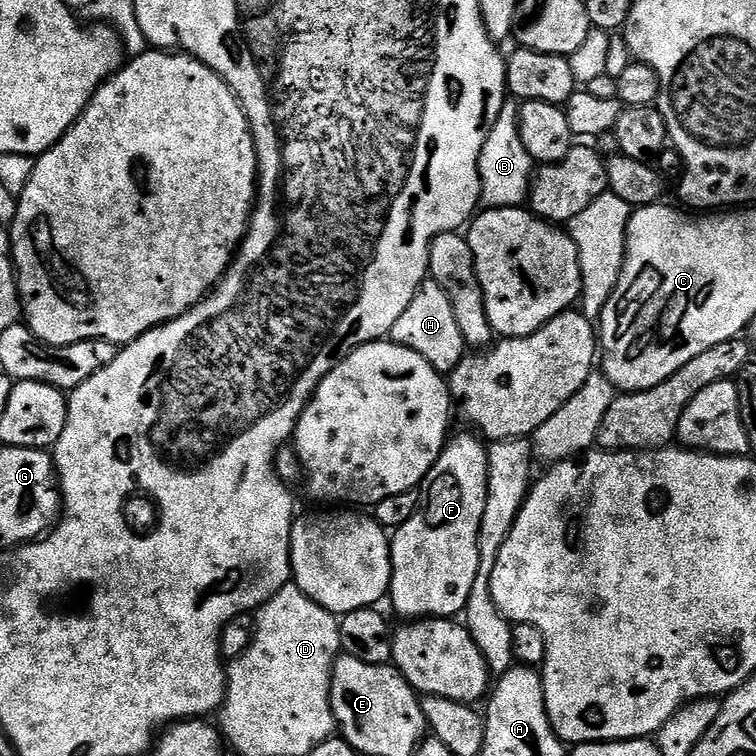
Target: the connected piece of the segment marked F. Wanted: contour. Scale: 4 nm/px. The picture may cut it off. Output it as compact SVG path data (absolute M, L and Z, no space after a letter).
M468 432L455 433L445 443L418 489L420 509L410 522L395 529L390 540L390 601L393 610L408 622L459 617L474 587L480 565L482 514L488 497L488 449L479 435Z

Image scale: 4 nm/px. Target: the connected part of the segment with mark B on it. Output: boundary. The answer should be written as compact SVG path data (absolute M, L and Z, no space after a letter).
M505 99L498 118L492 123L486 142L482 146L482 154L478 158L480 171L480 203L485 209L518 208L529 199L534 175L534 161L526 154L526 146L522 146L522 138L518 138L518 104L515 99Z

